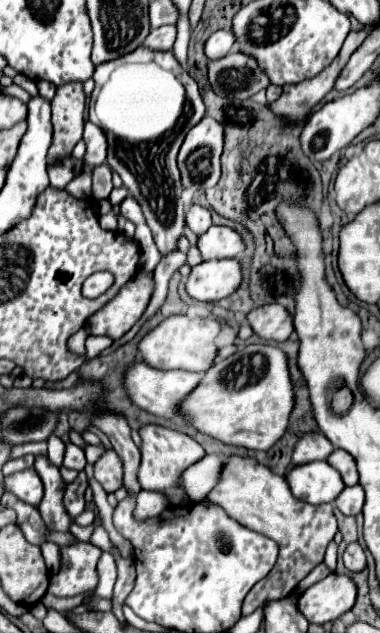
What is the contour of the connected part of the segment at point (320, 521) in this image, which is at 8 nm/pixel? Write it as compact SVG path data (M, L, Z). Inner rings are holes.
M250 456L224 458L220 480L202 502L212 502L224 508L224 512L238 524L272 538L282 550L282 568L272 568L264 580L254 584L254 588L244 598L242 616L252 614L268 600L290 596L300 580L306 578L310 570L322 562L326 546L336 536L336 518L332 512L332 504L312 506L308 502L296 500L284 476L274 474L268 466Z

